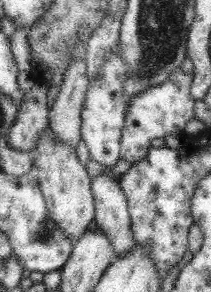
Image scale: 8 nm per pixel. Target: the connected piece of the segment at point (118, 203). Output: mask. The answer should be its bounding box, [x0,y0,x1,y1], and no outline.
[91,171,137,257]

